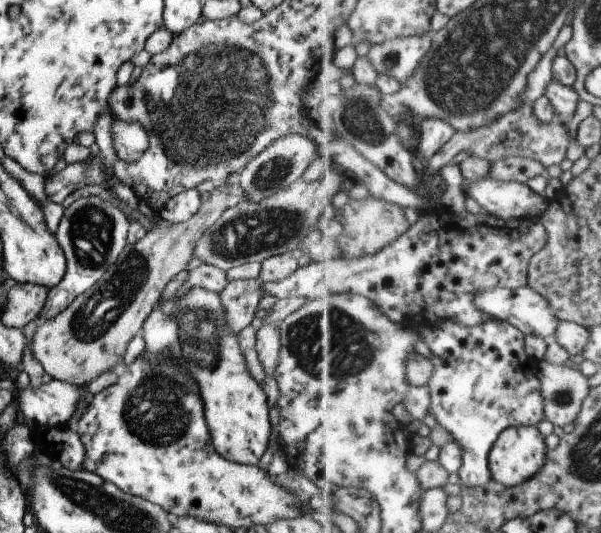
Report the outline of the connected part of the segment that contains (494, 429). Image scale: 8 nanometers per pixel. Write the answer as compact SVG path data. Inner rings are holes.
M448 319L433 328L418 330L430 346L430 358L436 365L428 385L433 392L430 414L464 447L464 467L459 471L461 483L471 488L486 487L493 480L490 456L501 434L512 426L536 426L548 419L542 380L534 373L526 351L526 333L513 323L498 319L478 327L466 327L466 324Z

